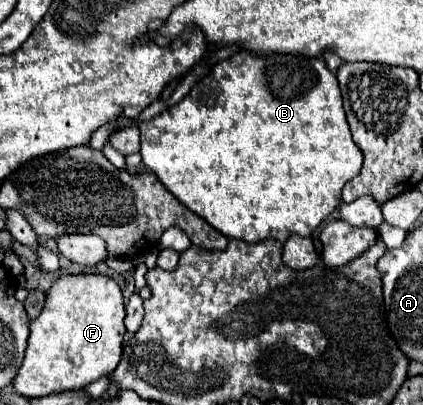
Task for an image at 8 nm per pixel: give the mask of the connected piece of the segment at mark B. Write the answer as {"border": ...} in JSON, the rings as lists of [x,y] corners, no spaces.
{"border":[[[238,52],[230,60],[218,62],[210,74],[206,74],[200,82],[192,86],[192,90],[174,106],[164,110],[140,126],[142,138],[142,162],[158,176],[158,180],[194,214],[204,218],[212,228],[216,228],[226,238],[238,238],[244,242],[260,242],[264,238],[274,238],[278,242],[286,242],[292,234],[310,236],[316,226],[328,218],[340,206],[340,192],[346,182],[350,182],[362,170],[362,152],[354,144],[350,136],[350,128],[342,110],[340,88],[334,72],[326,68],[322,58],[306,58],[306,56],[290,56],[290,54],[270,54],[258,56],[254,52]]]}

